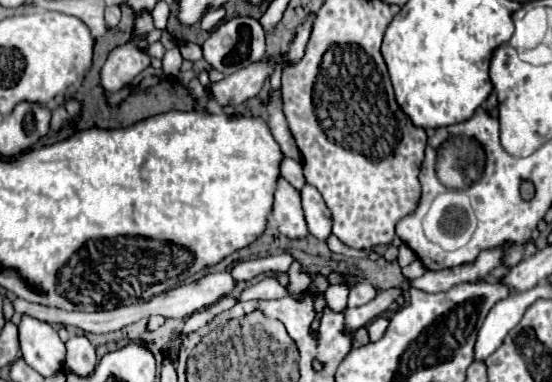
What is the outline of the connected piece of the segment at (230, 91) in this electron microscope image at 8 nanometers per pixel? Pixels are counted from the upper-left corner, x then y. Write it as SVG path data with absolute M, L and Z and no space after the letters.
M275 59L269 63L259 61L215 83L211 83L208 71L204 70L198 75L198 79L209 91L209 99L213 99L219 107L229 107L229 105L235 107L255 97L261 91L265 79L273 73L273 65L275 65Z

